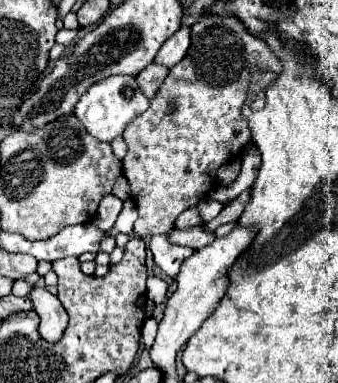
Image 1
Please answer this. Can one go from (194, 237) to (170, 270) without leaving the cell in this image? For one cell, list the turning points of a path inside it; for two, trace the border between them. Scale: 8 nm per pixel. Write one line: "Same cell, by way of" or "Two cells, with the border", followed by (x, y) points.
Two cells, with the border (168, 233), (171, 242), (177, 243), (178, 245), (184, 247), (192, 248), (194, 251)

